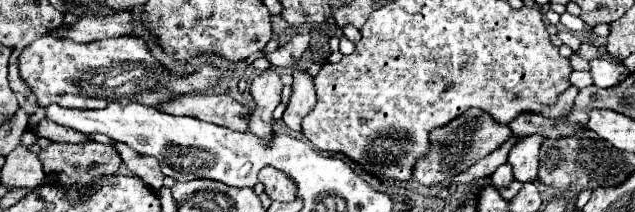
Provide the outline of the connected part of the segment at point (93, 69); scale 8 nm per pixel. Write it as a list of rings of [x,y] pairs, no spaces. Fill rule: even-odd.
[[[50,32],[42,36],[42,40],[34,40],[34,44],[26,46],[20,54],[20,78],[30,86],[38,106],[42,108],[58,104],[62,108],[94,110],[106,108],[110,102],[140,102],[146,106],[156,106],[158,102],[176,94],[208,90],[220,80],[220,76],[222,72],[214,66],[202,66],[198,74],[188,78],[172,76],[154,60],[146,42],[134,36],[74,44],[72,40],[62,40]],[[126,82],[140,84],[140,92],[124,92],[122,86]]]

